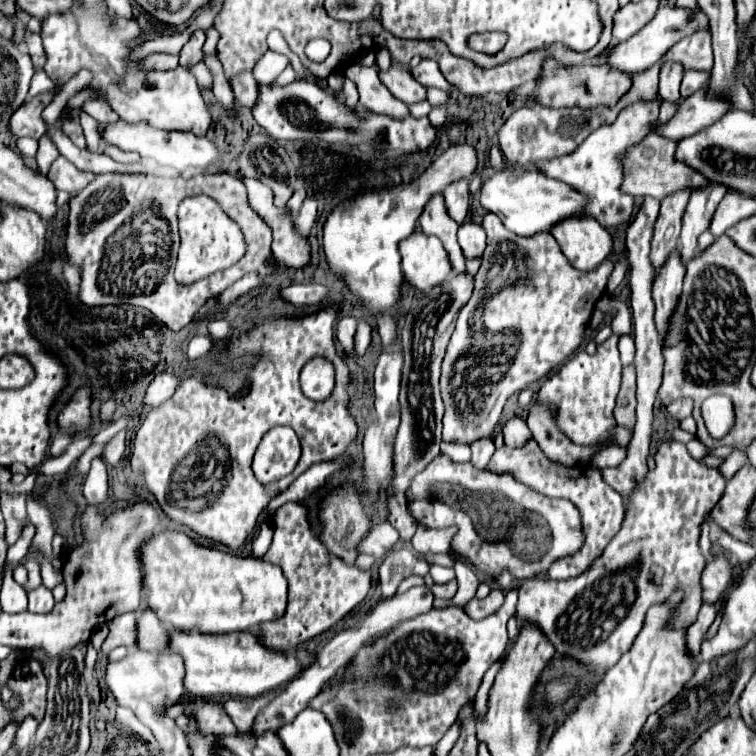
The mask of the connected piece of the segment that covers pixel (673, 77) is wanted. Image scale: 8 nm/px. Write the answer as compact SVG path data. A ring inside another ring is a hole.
M666 62L660 70L660 100L676 104L680 100L680 80L682 80L682 66Z

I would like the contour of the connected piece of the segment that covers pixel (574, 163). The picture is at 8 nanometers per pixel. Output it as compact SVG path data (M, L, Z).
M640 102L624 108L612 124L600 126L594 130L576 150L574 154L566 154L554 160L540 160L534 164L536 170L544 172L550 178L558 178L578 192L586 192L590 196L590 204L586 204L586 214L596 218L604 228L616 228L622 222L628 222L634 208L634 198L620 192L622 186L622 156L626 156L628 148L640 144L652 130L658 120L660 102Z

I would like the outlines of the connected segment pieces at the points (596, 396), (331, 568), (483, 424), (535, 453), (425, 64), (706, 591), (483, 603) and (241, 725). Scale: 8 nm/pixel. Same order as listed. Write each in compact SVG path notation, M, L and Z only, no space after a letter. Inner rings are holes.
M612 334L604 344L598 346L594 356L578 350L554 372L554 376L550 376L542 384L536 400L556 406L556 423L574 444L594 444L598 440L604 440L614 426L612 410L620 388L620 370L622 364L618 356L618 336Z
M288 502L282 505L273 516L274 534L273 540L268 548L268 554L262 558L266 562L278 564L288 580L288 606L282 618L276 622L266 622L260 626L258 636L274 648L274 652L286 652L286 648L298 648L302 642L326 632L332 628L338 620L342 620L352 608L356 608L368 594L372 586L372 574L366 570L360 570L358 566L348 566L342 558L332 556L332 552L322 544L322 540L310 530L310 518L308 518L308 508L300 503Z
M490 212L484 214L482 226L488 234L488 246L476 274L476 288L456 320L456 330L448 342L442 362L440 392L446 406L442 430L444 442L472 444L474 440L488 438L512 394L524 390L566 362L580 348L586 324L594 312L594 304L602 298L610 276L608 258L590 272L576 270L560 252L560 246L550 232L538 232L538 236L514 236L514 232L506 230L502 220ZM484 374L490 376L490 390L486 386L488 380L480 378Z
M534 440L526 442L522 448L498 448L488 464L488 470L496 472L496 474L512 472L516 480L530 486L532 490L536 490L544 496L550 496L550 498L566 498L578 506L578 510L582 514L582 528L586 534L586 542L580 552L576 552L574 556L562 558L550 566L548 576L552 580L568 580L570 576L582 574L604 552L606 544L618 534L618 528L622 526L622 520L626 514L624 500L614 488L610 488L602 480L602 472L598 468L588 466L588 468L578 470L578 468L554 464L544 456L544 452L540 450L540 446ZM584 552L588 552L588 556L584 556Z
M422 60L416 68L412 68L412 76L424 84L424 86L436 86L436 88L442 88L442 90L450 90L452 86L446 82L446 78L442 76L440 68L436 62L432 60Z
M720 552L702 570L702 576L700 576L700 584L702 584L702 604L718 604L720 598L722 598L722 594L730 586L732 578L734 578L734 566Z
M494 588L484 600L472 598L470 604L466 604L466 614L470 612L470 618L482 620L482 618L494 614L502 604L504 604L504 592L500 588Z
M282 688L274 690L274 692L266 692L266 696L256 696L254 700L250 700L250 698L228 700L224 706L226 706L226 712L230 714L230 718L234 720L238 732L246 732L250 728L250 724L254 724L254 716L258 716L258 712L262 712L262 708L266 704L270 704L270 700L274 700L274 696L278 692L282 692Z

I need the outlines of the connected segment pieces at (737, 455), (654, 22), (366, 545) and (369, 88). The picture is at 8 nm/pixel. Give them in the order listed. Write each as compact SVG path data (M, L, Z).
M734 450L734 452L726 458L726 462L720 466L720 472L726 476L726 480L730 480L744 464L746 464L746 452Z
M662 4L656 12L656 16L630 40L618 44L612 52L608 52L608 62L624 72L638 72L644 70L652 64L656 64L674 44L678 44L678 40L692 36L694 32L700 32L702 28L710 30L706 14L702 10L698 12L686 12L686 8L678 8L678 6L666 6Z
M382 522L382 524L374 524L372 530L368 532L368 536L360 542L358 550L360 552L368 552L368 554L374 554L376 558L382 558L388 550L394 548L394 544L400 540L400 534L398 530L388 524L388 522Z
M354 62L344 68L344 76L350 78L360 94L360 106L376 112L390 114L394 118L404 118L408 114L408 106L394 98L388 88L378 80L376 68L366 68L360 62Z

